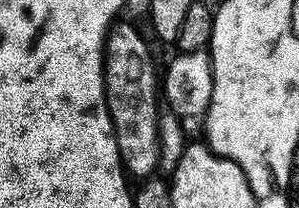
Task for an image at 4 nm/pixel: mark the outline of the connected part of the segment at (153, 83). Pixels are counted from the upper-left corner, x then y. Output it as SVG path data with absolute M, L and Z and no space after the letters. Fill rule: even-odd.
M118 22L113 25L104 49L106 105L110 111L114 133L118 139L118 153L122 159L123 169L131 177L150 178L159 171L159 160L161 158L160 111L158 112L158 104L160 108L160 76L159 73L158 76L154 73L154 60L150 57L150 48L146 45L145 38L132 25L122 23Z

